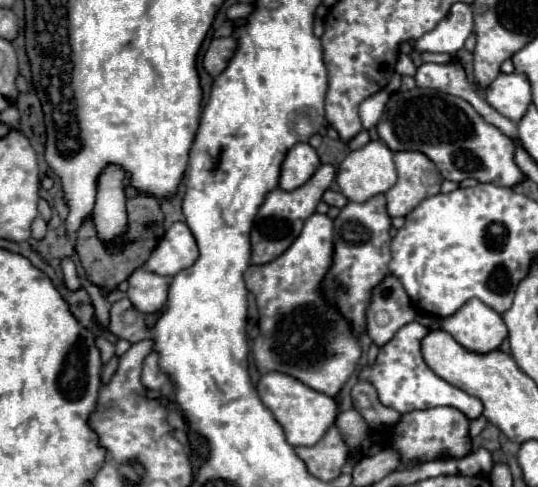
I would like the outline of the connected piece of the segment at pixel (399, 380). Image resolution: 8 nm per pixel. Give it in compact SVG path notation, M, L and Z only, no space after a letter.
M408 323L404 325L386 345L380 347L380 353L376 361L370 365L366 363L358 375L358 379L364 379L372 383L378 391L380 403L386 407L396 409L398 413L414 411L414 409L428 409L428 407L438 407L438 405L450 405L460 409L466 417L476 419L482 415L482 403L478 397L468 395L466 391L450 385L448 381L440 379L422 359L420 355L420 339L428 333L428 329L420 323Z

